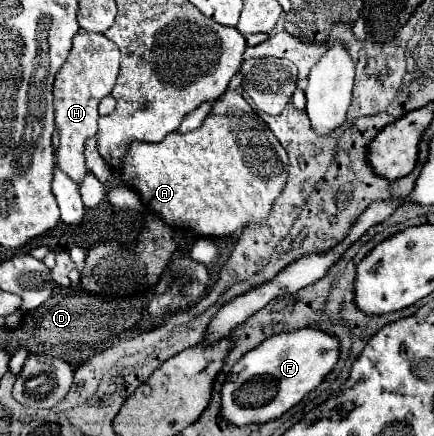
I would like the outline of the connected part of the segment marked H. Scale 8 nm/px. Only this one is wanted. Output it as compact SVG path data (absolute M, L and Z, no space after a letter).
M79 30L73 38L73 48L63 64L63 68L55 76L53 96L55 96L55 124L61 130L61 144L55 152L59 168L75 182L81 184L85 178L87 162L85 162L85 140L97 134L99 120L99 100L109 96L119 76L119 50L105 34L93 34Z

